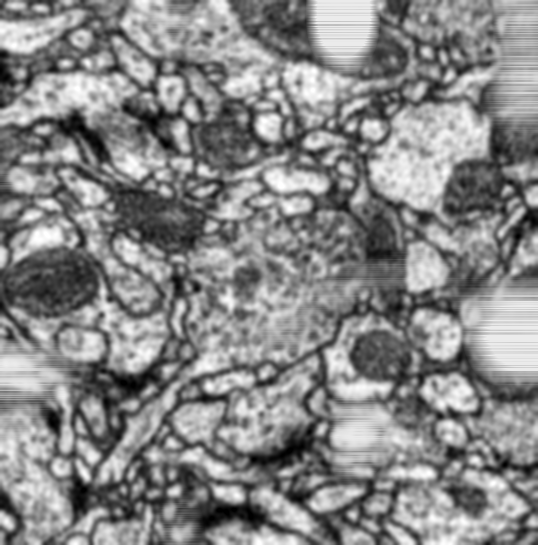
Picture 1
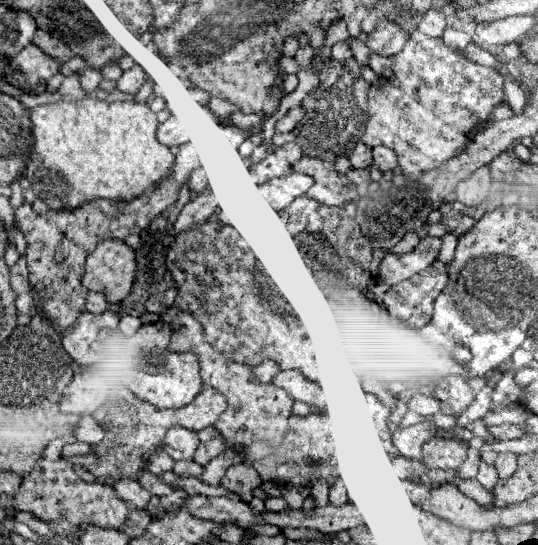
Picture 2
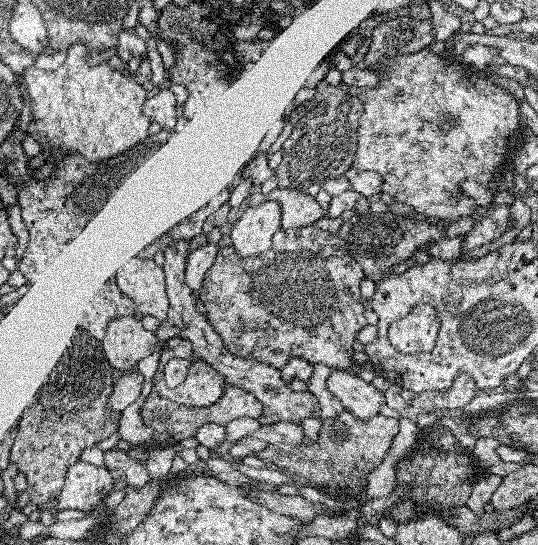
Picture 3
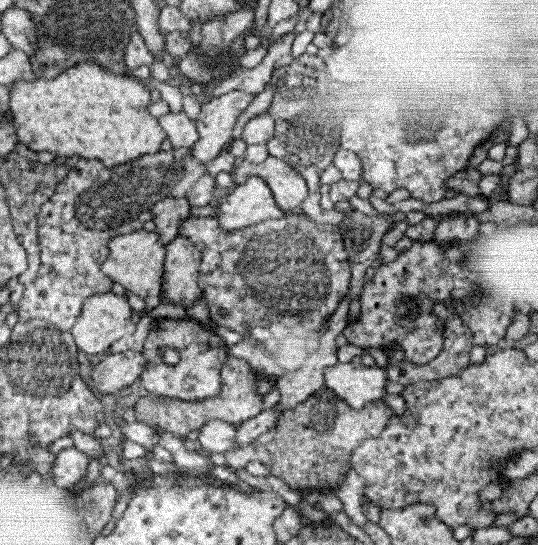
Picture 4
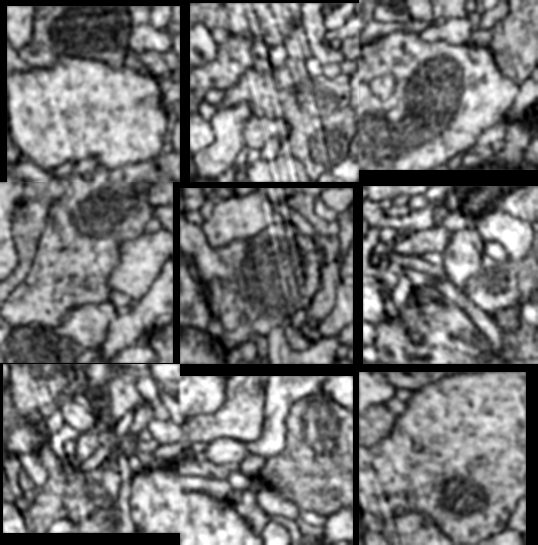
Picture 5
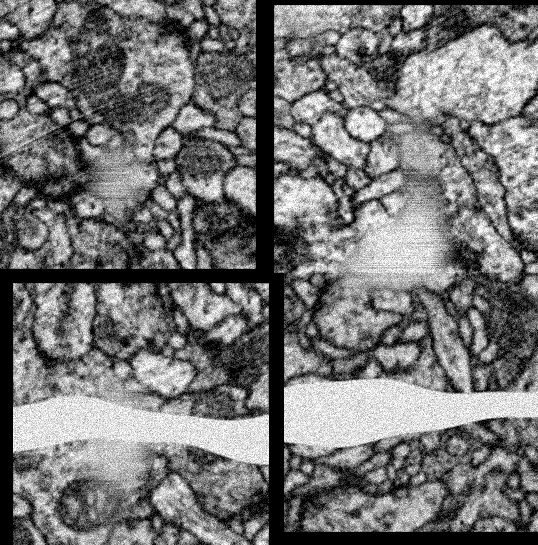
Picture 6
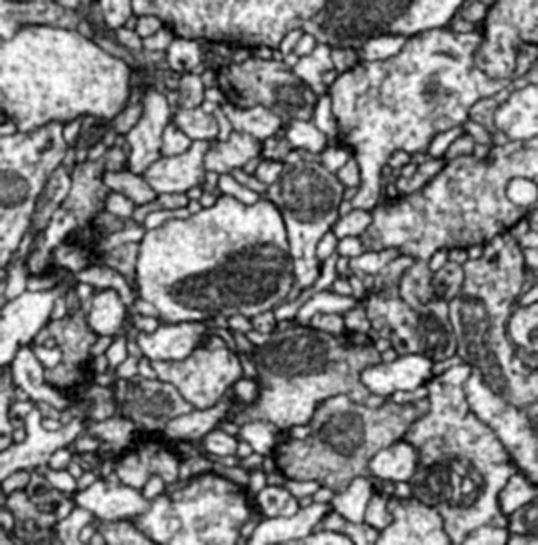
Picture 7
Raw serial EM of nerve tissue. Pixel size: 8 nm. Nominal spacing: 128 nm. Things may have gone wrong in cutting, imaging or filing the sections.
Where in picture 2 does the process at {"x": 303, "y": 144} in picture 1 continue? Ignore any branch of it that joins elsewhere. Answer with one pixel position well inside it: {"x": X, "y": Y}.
{"x": 59, "y": 242}

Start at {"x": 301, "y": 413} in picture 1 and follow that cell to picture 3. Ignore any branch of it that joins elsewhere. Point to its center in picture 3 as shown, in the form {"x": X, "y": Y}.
{"x": 256, "y": 378}

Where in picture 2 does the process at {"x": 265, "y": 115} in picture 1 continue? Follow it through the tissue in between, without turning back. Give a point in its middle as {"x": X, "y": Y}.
{"x": 287, "y": 125}

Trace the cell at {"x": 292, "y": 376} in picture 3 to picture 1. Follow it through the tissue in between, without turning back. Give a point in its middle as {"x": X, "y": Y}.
{"x": 267, "y": 372}

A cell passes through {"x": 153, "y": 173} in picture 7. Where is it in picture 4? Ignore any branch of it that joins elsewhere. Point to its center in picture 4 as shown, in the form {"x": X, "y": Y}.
{"x": 215, "y": 123}

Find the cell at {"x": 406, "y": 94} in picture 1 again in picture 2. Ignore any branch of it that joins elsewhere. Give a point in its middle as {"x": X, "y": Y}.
{"x": 130, "y": 83}

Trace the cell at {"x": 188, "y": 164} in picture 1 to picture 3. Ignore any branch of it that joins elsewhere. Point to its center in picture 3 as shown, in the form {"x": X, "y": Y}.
{"x": 338, "y": 186}

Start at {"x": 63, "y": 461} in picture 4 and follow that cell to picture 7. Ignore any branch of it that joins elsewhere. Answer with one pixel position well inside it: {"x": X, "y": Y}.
{"x": 87, "y": 443}

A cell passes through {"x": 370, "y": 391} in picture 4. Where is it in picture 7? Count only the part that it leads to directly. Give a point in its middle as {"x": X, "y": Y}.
{"x": 407, "y": 373}

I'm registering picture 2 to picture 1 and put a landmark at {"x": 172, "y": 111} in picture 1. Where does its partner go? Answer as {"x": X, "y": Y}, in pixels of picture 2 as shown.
{"x": 380, "y": 88}

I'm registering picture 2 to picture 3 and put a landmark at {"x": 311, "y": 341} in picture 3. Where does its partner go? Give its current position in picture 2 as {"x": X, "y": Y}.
{"x": 290, "y": 335}

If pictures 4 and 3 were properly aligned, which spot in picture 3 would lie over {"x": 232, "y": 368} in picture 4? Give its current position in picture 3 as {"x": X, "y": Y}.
{"x": 241, "y": 379}

